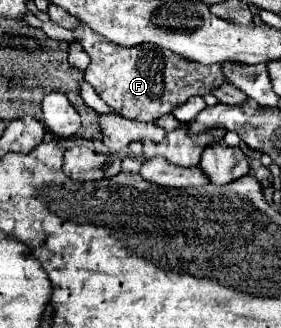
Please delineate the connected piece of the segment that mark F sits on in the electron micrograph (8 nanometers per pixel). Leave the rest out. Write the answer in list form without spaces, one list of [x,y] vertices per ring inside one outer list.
[[[80,24],[74,30],[78,42],[90,56],[90,66],[84,70],[84,80],[94,86],[98,96],[124,118],[154,122],[160,116],[172,112],[176,106],[182,106],[190,96],[202,96],[216,88],[224,78],[176,78],[176,56],[170,50],[160,50],[154,46],[136,46],[122,48],[110,44],[104,36],[98,36],[94,30]]]

